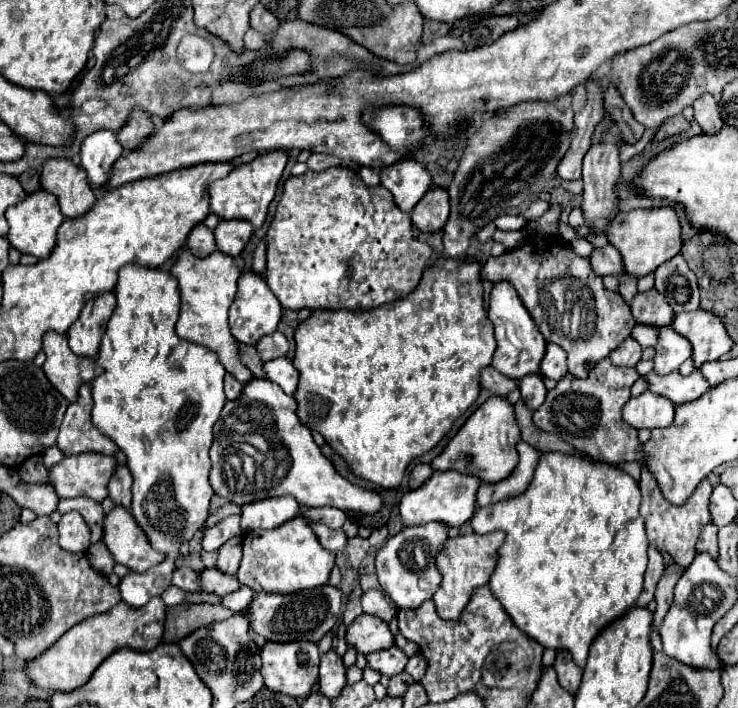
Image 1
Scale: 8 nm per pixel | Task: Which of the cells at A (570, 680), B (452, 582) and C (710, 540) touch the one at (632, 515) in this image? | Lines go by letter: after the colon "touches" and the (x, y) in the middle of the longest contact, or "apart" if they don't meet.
A: touches (571, 655)
B: touches (498, 549)
C: apart

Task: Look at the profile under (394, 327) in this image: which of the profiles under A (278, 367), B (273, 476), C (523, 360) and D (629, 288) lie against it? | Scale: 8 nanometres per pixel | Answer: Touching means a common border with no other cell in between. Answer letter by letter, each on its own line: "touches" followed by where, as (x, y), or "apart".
A: touches (298, 376)
B: touches (298, 417)
C: touches (488, 319)
D: apart

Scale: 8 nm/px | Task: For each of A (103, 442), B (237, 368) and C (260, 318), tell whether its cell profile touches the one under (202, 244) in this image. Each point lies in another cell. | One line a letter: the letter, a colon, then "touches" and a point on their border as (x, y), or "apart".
A: apart
B: touches (199, 256)
C: apart

